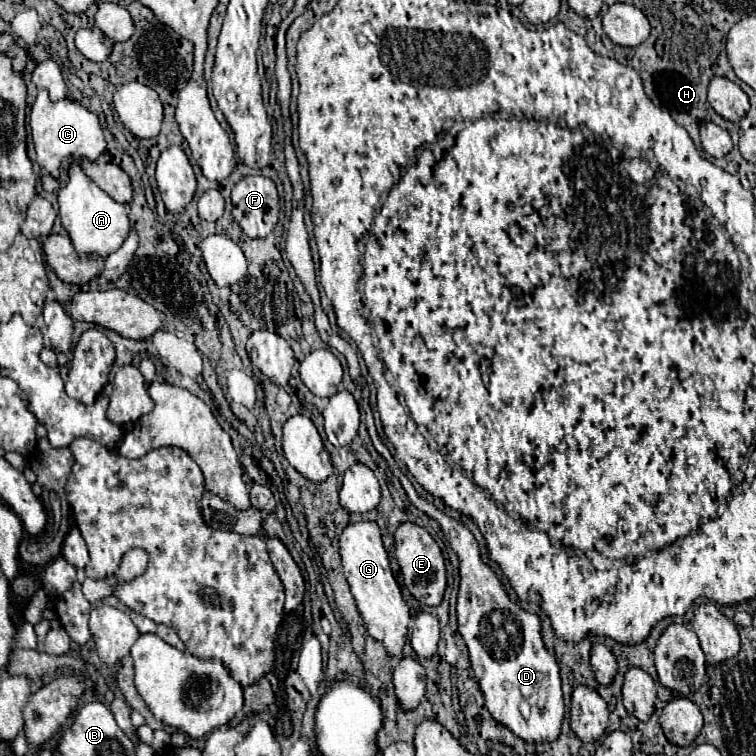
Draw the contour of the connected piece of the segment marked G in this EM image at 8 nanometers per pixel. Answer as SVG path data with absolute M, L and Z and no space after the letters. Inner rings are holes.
M375 522L349 524L339 536L339 552L343 574L351 586L351 594L367 632L385 646L385 652L389 656L401 656L409 632L409 606L401 596L397 580L393 578L389 558L381 542L379 526Z

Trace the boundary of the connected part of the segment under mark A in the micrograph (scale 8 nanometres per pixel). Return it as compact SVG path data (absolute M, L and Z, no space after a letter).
M71 164L69 182L59 190L57 198L59 198L58 217L61 218L63 228L69 232L69 238L79 256L97 254L101 258L107 258L125 242L125 238L131 232L125 204L119 204L109 194L105 194L93 180L89 180L89 176L85 176L79 164Z

